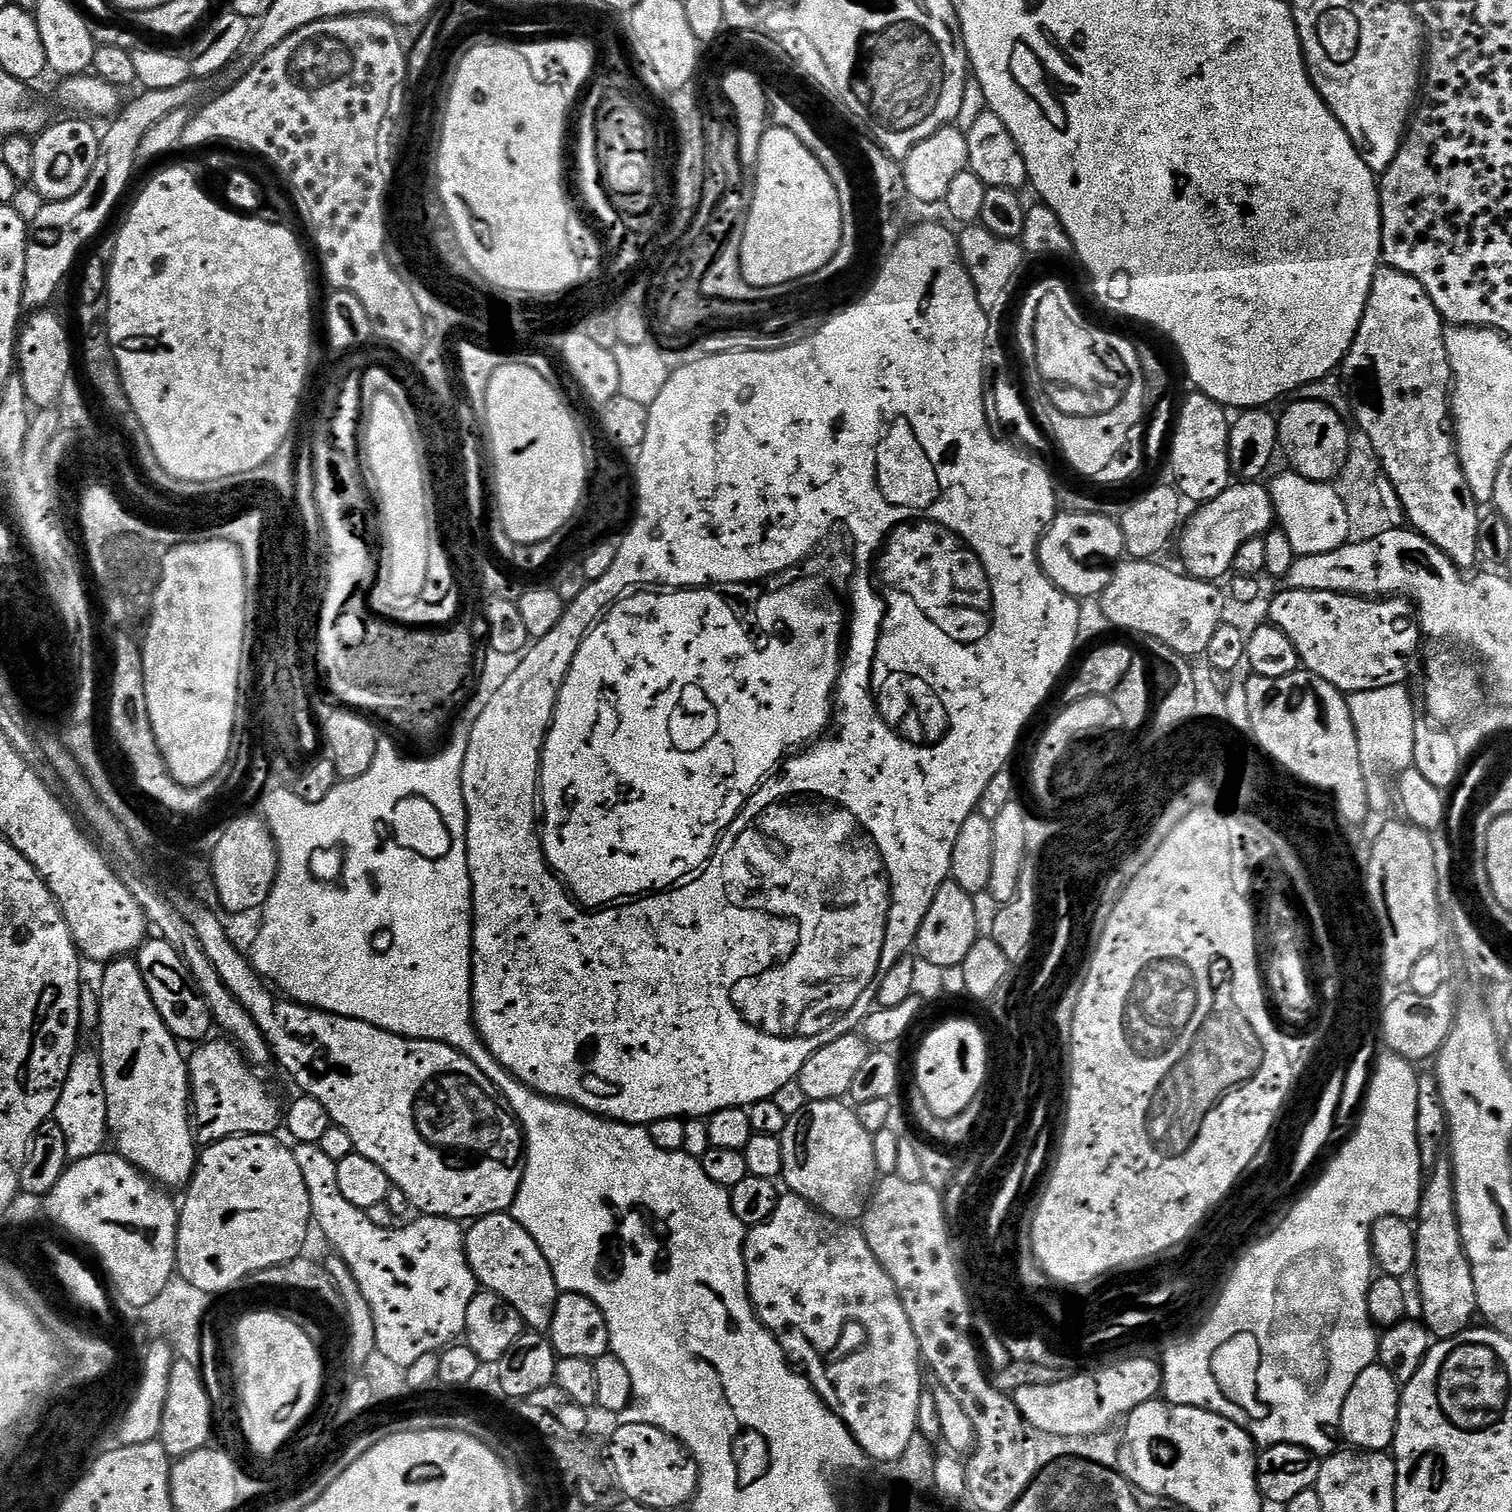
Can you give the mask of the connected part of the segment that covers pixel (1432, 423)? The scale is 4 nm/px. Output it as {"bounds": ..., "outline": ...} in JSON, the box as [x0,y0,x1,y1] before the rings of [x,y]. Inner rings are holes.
{"bounds":[1342,268,1482,570],"outline":[[[1377,268],[1358,334],[1344,356],[1342,383],[1350,400],[1353,400],[1359,431],[1370,438],[1383,475],[1387,483],[1388,480],[1392,483],[1408,515],[1407,523],[1439,552],[1446,553],[1457,568],[1467,570],[1478,563],[1482,512],[1464,477],[1460,457],[1456,454],[1456,442],[1450,431],[1450,393],[1454,381],[1446,354],[1445,331],[1446,321],[1434,306],[1430,294],[1426,294],[1422,282],[1396,268]]]}

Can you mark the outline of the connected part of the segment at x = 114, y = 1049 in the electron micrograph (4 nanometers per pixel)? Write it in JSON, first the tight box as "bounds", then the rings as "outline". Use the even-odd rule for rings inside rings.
{"bounds":[98,959,198,1189],"outline":[[[135,959],[113,960],[105,968],[98,987],[98,1055],[106,1086],[108,1131],[111,1139],[116,1139],[115,1151],[157,1185],[183,1189],[192,1179],[198,1159],[190,1119],[188,1061],[162,1022]]]}

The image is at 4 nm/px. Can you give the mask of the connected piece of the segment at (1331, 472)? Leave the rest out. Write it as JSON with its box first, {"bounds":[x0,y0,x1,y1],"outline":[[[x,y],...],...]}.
{"bounds":[1278,400,1350,481],"outline":[[[1297,400],[1290,404],[1289,408],[1278,416],[1278,444],[1282,452],[1288,455],[1288,460],[1292,463],[1289,465],[1299,476],[1304,476],[1307,480],[1335,481],[1348,457],[1350,428],[1344,425],[1343,418],[1336,413],[1337,409],[1331,404],[1312,400]]]}

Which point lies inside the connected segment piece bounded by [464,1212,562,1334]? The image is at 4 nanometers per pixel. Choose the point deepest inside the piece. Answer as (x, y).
(505, 1260)

